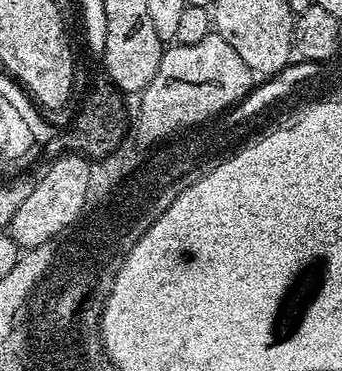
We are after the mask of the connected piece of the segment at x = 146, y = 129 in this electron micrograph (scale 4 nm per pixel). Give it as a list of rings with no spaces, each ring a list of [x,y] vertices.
[[[212,34],[192,46],[174,44],[163,51],[160,58],[160,70],[156,78],[140,93],[142,101],[138,104],[136,119],[141,123],[144,138],[160,136],[163,132],[181,128],[197,128],[205,125],[213,116],[223,113],[244,99],[255,87],[256,74],[224,42],[224,38]]]

